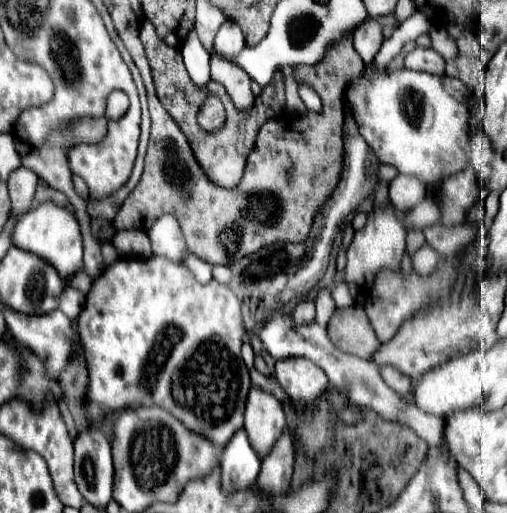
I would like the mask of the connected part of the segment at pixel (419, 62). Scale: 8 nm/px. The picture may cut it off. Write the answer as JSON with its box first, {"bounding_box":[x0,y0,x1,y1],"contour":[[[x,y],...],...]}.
{"bounding_box":[405,47,445,75],"contour":[[[415,47],[405,57],[405,67],[411,71],[427,71],[431,75],[443,75],[445,73],[445,59],[433,49]]]}

